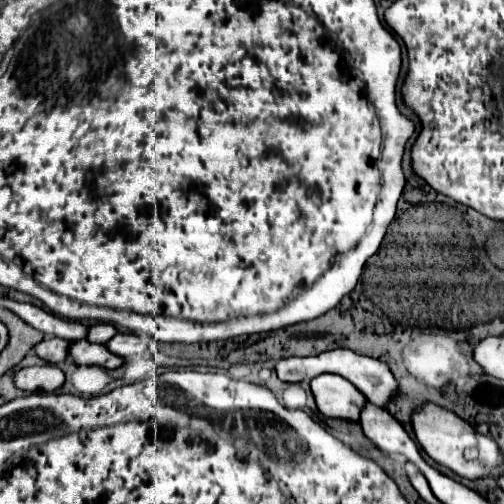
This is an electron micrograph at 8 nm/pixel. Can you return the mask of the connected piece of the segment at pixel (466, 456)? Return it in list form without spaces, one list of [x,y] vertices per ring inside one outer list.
[[[424,401],[422,405],[416,407],[416,411],[412,411],[412,427],[422,449],[436,463],[452,469],[460,477],[466,477],[466,479],[488,477],[502,465],[502,455],[498,451],[498,445],[492,439],[480,435],[468,421],[458,417],[454,411],[440,407],[432,401]]]

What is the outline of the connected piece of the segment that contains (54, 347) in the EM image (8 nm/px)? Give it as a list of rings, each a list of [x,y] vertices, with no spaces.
[[[48,337],[34,347],[34,353],[48,363],[60,363],[68,357],[68,345],[70,345],[70,341]]]

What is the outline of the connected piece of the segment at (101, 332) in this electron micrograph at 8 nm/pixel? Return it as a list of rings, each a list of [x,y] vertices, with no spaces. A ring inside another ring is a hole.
[[[96,323],[96,325],[88,327],[86,339],[92,341],[92,343],[106,343],[106,341],[110,341],[116,333],[118,333],[118,329],[116,329],[114,325],[110,325],[110,323]]]

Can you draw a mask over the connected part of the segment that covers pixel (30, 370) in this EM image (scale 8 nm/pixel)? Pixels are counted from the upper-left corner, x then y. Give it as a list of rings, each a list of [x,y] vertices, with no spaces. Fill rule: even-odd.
[[[56,365],[24,367],[20,371],[14,371],[14,385],[22,391],[50,393],[56,391],[62,383],[64,383],[64,373]]]

